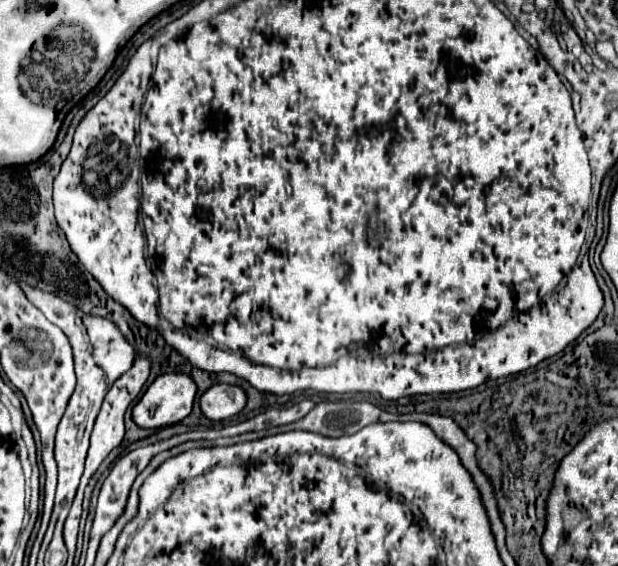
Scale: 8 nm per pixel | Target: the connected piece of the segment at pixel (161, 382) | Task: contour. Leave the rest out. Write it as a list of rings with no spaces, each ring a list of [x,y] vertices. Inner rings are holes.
[[[186,374],[158,376],[132,408],[132,420],[140,428],[164,428],[192,412],[196,396],[194,380]]]

